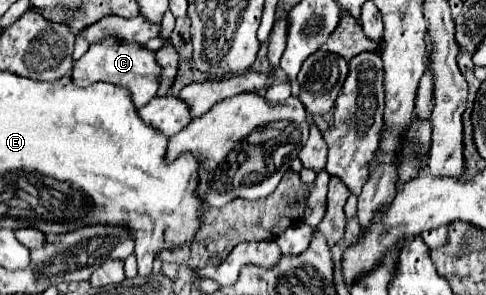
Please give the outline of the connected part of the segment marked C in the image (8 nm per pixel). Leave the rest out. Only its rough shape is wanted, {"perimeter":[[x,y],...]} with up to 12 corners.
{"perimeter":[[115,37],[89,47],[73,83],[123,85],[133,105],[159,87],[155,51]]}

